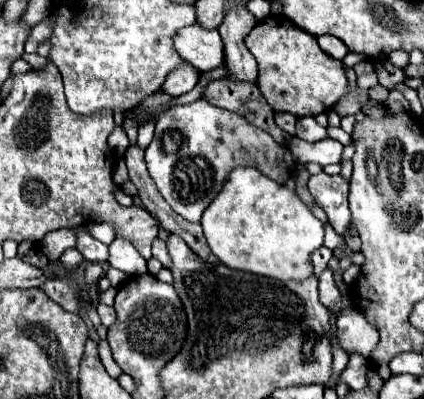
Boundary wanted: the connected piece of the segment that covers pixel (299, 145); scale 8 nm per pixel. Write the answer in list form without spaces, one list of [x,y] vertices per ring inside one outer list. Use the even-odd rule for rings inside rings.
[[[298,136],[292,138],[290,142],[290,152],[292,152],[292,158],[300,164],[308,164],[308,162],[316,162],[320,166],[326,166],[326,164],[338,164],[340,162],[340,156],[342,156],[342,150],[344,146],[332,138],[326,138],[326,140],[320,140],[320,142],[306,142]]]

